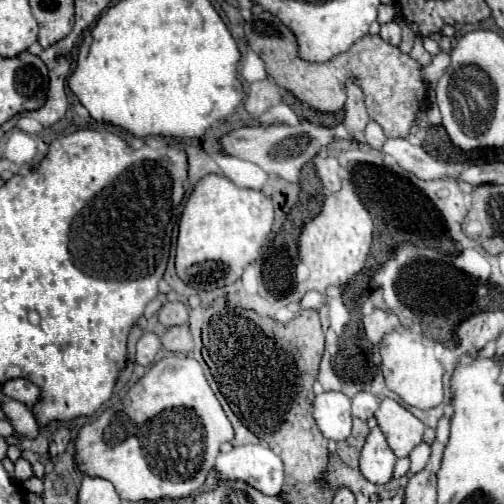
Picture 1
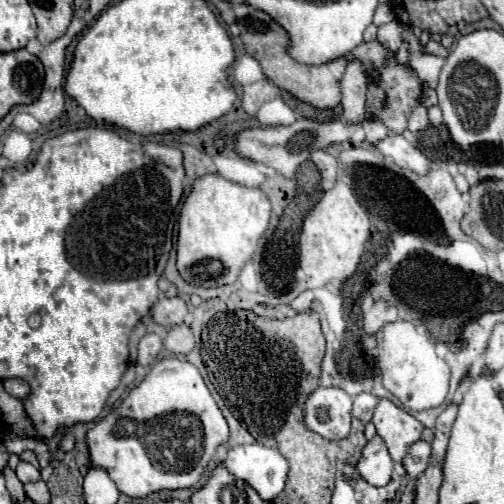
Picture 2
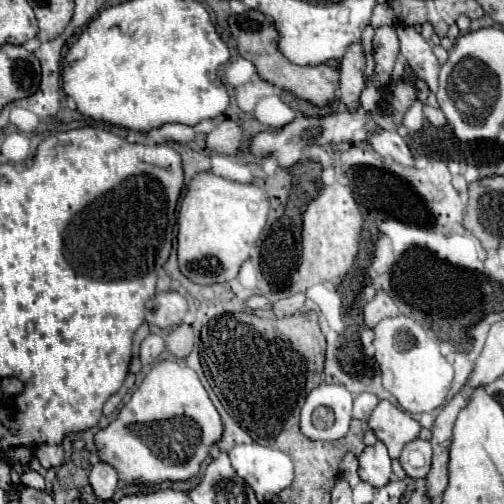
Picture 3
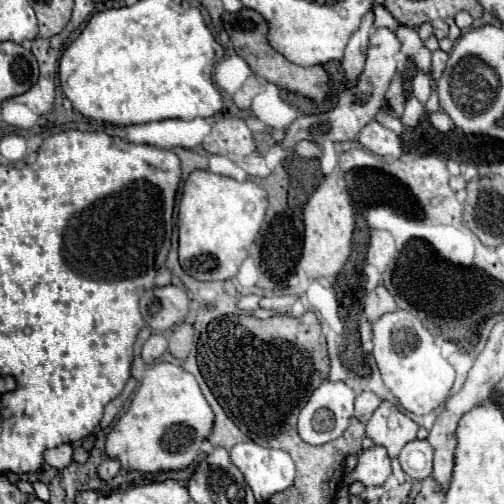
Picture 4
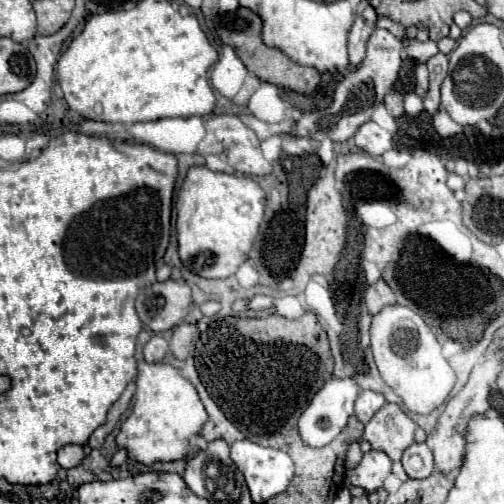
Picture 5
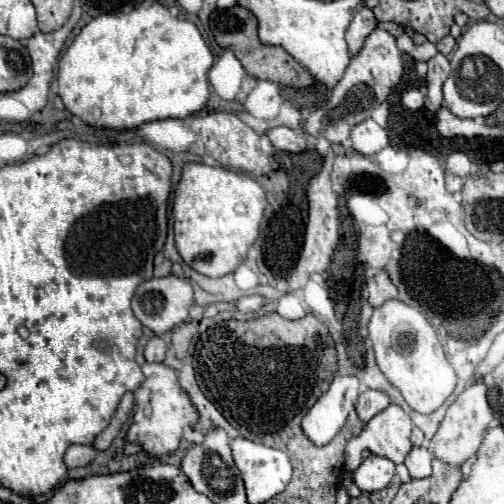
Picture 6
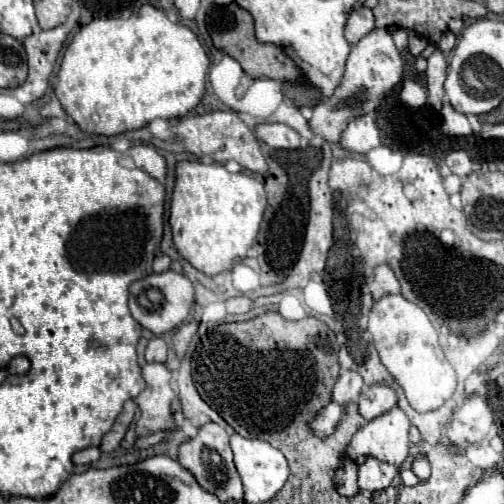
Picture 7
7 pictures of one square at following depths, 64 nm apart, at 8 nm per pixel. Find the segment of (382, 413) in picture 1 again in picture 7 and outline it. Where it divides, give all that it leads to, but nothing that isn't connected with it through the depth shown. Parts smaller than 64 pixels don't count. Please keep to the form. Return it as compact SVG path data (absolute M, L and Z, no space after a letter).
M396 406L362 426L346 448L346 456L356 462L360 456L374 456L382 462L400 466L410 448L410 420Z

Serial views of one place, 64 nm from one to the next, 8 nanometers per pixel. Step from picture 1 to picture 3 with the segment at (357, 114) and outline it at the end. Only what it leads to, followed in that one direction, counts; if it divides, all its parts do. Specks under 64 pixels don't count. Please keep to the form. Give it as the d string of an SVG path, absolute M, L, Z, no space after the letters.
M354 44L342 58L340 64L340 88L338 88L338 100L348 108L356 110L360 106L360 94L366 88L366 78L364 78L364 48L360 44Z

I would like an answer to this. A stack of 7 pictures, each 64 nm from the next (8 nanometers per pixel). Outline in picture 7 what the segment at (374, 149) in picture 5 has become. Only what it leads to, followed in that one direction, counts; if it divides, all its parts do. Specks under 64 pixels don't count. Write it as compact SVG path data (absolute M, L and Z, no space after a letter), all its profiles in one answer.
M366 114L362 118L356 118L348 124L348 128L342 132L342 148L356 152L356 154L366 154L372 148L382 146L382 134L380 128L376 126L376 120L372 114Z

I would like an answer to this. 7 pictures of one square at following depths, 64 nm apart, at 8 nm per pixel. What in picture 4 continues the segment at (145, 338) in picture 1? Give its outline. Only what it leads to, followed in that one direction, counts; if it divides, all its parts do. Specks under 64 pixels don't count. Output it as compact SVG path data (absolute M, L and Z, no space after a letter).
M152 334L142 346L142 360L146 364L152 364L166 352L166 348L168 348L168 340L162 334Z

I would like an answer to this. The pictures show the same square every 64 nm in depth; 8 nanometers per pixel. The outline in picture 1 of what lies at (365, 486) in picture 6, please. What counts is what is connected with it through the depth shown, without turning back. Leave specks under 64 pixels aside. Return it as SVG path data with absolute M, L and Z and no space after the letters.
M378 426L372 428L360 452L360 472L364 474L366 480L374 484L386 484L392 478L394 462L396 456L392 448L388 448L382 430Z

